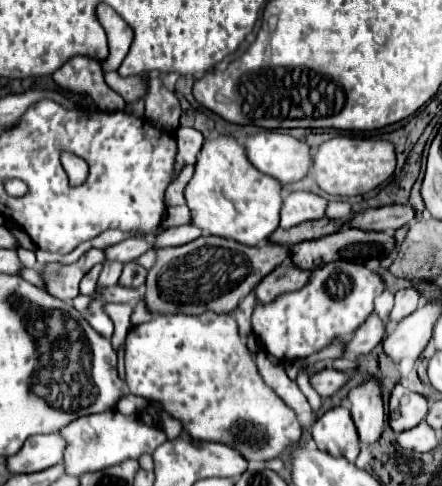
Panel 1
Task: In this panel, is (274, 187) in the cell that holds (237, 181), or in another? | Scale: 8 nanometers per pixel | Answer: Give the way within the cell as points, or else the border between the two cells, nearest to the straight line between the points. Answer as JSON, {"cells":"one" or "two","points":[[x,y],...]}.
{"cells":"one","points":[[257,197]]}

